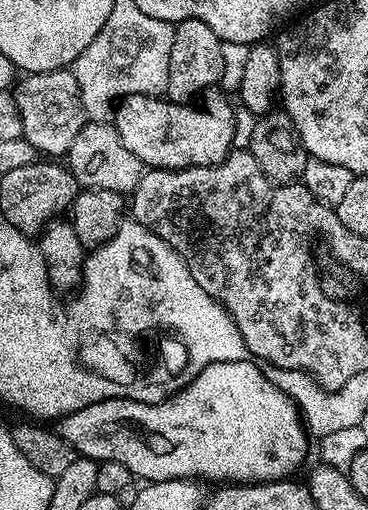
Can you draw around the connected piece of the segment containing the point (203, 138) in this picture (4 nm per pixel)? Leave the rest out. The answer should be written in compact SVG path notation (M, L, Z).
M219 87L201 92L195 102L176 104L160 96L126 96L114 109L118 138L148 168L208 168L233 151L236 116Z

